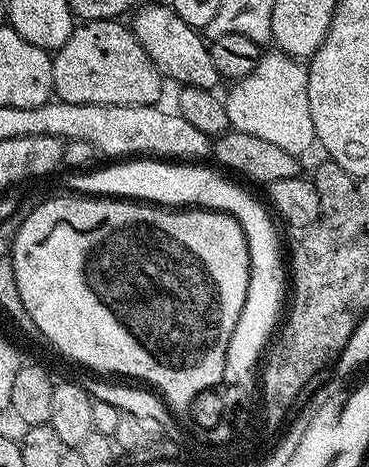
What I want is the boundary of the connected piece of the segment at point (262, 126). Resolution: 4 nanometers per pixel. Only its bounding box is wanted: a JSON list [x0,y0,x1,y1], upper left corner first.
[223,53,317,156]

